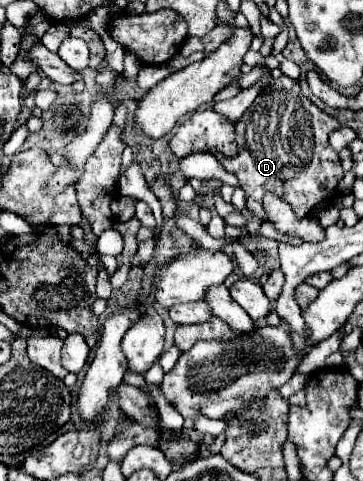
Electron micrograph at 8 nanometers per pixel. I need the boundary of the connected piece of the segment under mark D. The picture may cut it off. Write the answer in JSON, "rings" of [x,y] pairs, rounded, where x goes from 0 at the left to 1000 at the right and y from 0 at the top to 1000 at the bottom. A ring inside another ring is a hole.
{"rings":[[[777,156],[722,185],[722,198],[689,218],[689,231],[650,256],[656,322],[617,326],[601,314],[584,314],[584,322],[623,356],[656,368],[656,380],[678,397],[683,435],[716,455],[727,455],[722,405],[733,397],[788,414],[821,451],[848,451],[876,418],[931,405],[926,389],[948,368],[937,326],[904,297],[909,272],[931,264],[937,256],[915,239],[876,227],[826,193],[815,164]]]}

